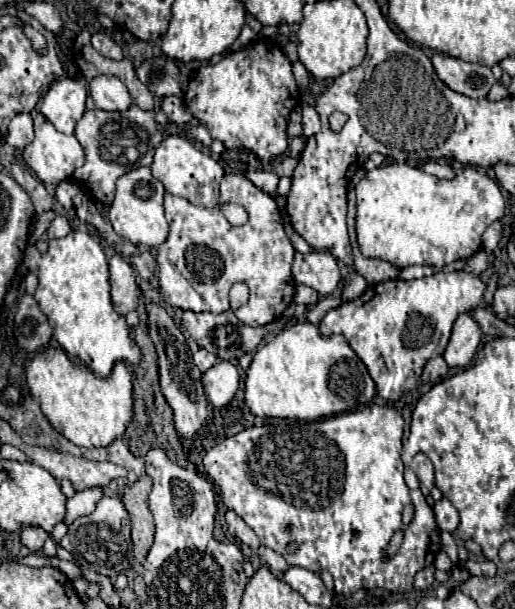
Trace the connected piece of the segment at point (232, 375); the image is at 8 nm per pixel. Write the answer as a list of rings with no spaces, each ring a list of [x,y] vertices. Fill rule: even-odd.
[[[219,361],[213,365],[213,369],[203,373],[203,387],[213,407],[225,407],[239,387],[239,373],[235,365],[229,361]]]

